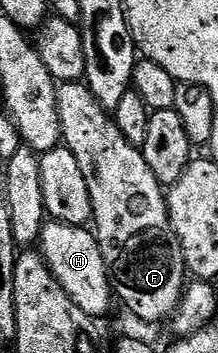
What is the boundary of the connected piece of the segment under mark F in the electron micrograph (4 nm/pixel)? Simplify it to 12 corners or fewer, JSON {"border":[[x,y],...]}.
{"border":[[60,83],[62,143],[93,173],[116,297],[174,317],[189,273],[164,185],[86,83]]}

